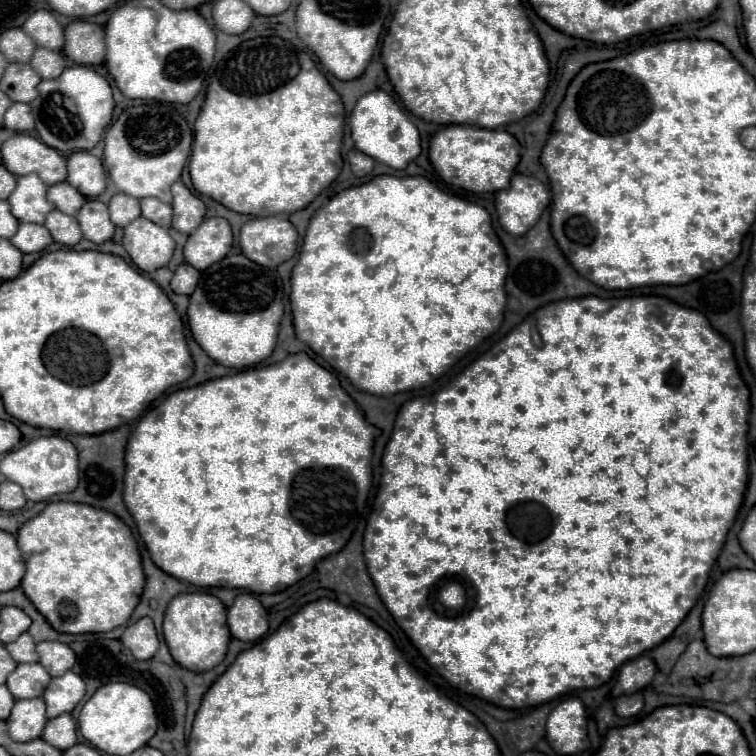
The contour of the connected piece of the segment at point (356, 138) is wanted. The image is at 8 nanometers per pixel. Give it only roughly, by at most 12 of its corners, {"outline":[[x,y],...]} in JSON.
{"outline":[[383,90],[359,98],[359,152],[403,170],[421,152],[415,124]]}

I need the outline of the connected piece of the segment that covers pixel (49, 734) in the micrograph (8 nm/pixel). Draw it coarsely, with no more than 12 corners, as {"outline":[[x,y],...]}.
{"outline":[[71,714],[47,720],[43,740],[59,750],[77,742]]}

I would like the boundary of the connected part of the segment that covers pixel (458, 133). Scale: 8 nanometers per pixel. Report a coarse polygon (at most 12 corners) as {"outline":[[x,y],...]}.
{"outline":[[451,124],[429,160],[451,186],[509,186],[519,142],[505,130]]}

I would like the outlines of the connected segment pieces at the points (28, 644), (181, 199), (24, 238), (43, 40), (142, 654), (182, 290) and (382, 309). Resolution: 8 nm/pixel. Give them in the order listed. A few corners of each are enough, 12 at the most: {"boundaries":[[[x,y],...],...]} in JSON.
{"boundaries":[[[25,632],[7,644],[15,662],[37,662],[35,642]],[[179,180],[171,186],[173,228],[193,232],[205,204]],[[19,224],[11,244],[23,254],[41,252],[51,242],[43,224]],[[49,10],[33,12],[21,28],[37,46],[63,48],[63,26]],[[137,620],[121,642],[137,660],[149,660],[159,648],[153,620]],[[181,264],[171,280],[175,294],[193,294],[199,270]],[[375,176],[311,218],[295,334],[357,390],[503,322],[485,208]]]}

